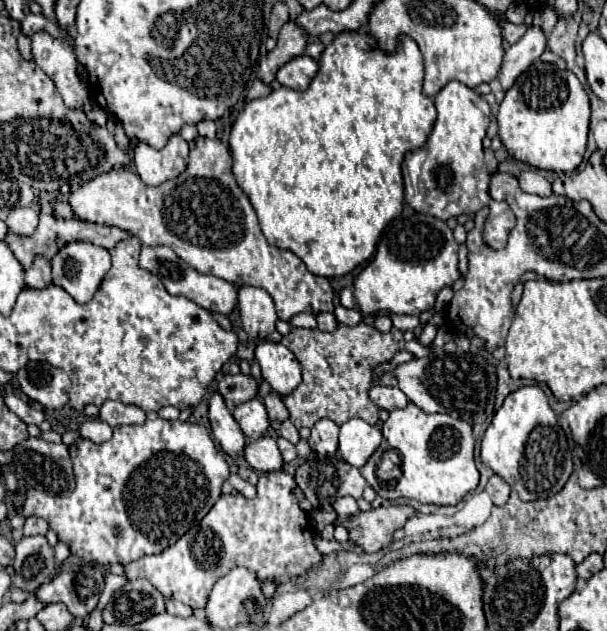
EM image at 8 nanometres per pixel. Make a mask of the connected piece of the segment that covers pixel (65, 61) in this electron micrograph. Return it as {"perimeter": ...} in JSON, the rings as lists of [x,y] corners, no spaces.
{"perimeter":[[[45,32],[33,34],[31,40],[35,64],[55,82],[67,106],[81,108],[83,100],[87,98],[87,88],[81,84],[77,76],[75,52],[65,42]]]}

